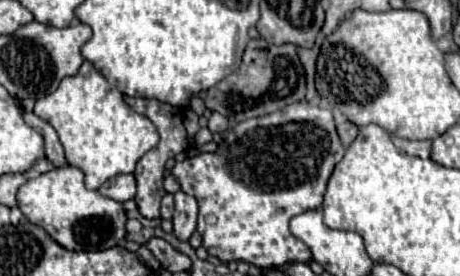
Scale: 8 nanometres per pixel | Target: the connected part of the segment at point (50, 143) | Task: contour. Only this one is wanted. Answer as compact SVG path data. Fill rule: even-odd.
M25 111L25 113L23 113L23 119L25 119L25 123L27 123L29 127L33 127L37 133L43 135L43 139L45 139L45 157L47 157L55 167L63 167L67 161L65 161L63 147L61 147L61 143L59 143L59 137L57 137L55 129L53 129L49 123L45 123L43 119L39 119L39 117L37 117L35 113L31 113L31 111Z

